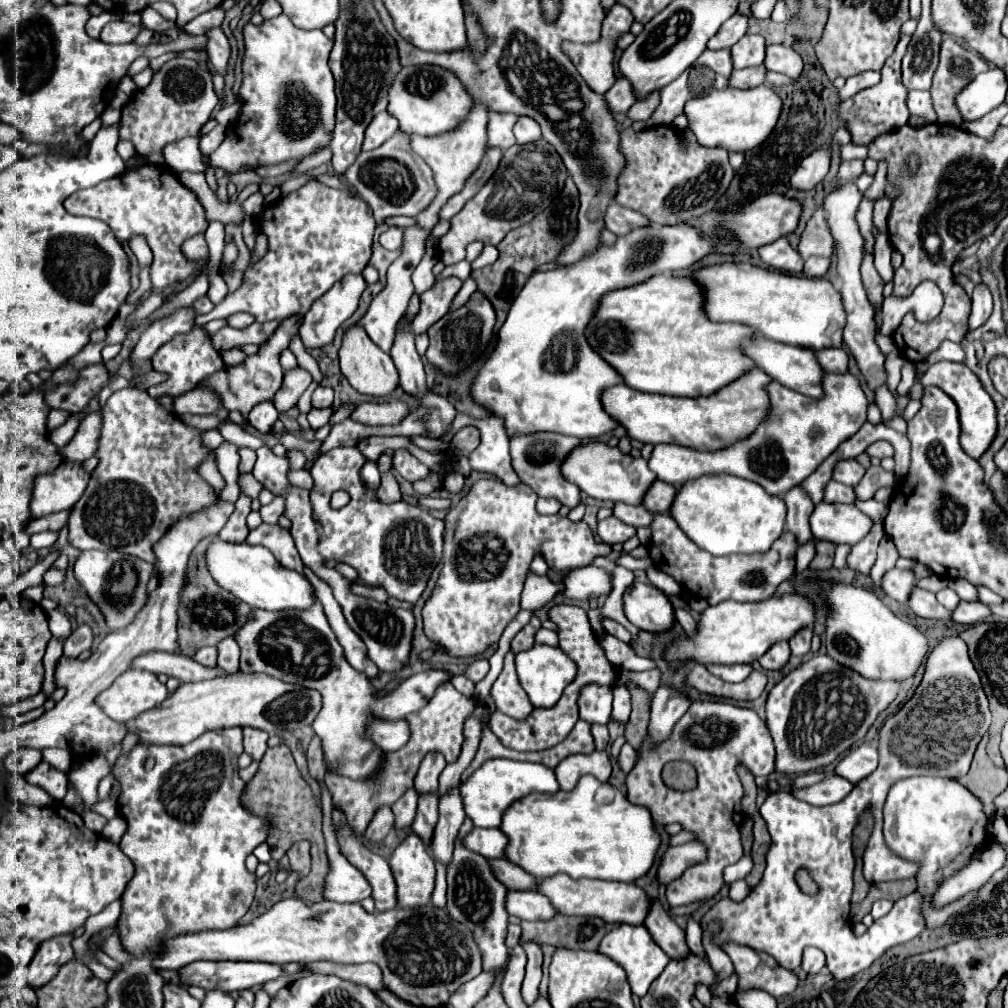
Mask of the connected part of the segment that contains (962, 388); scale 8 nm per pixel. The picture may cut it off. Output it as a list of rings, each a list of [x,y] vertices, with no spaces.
[[[938,362],[938,364],[932,364],[920,376],[920,384],[922,386],[938,386],[942,392],[946,392],[956,402],[958,416],[960,416],[960,444],[968,456],[980,458],[988,450],[992,438],[996,436],[998,424],[996,424],[996,406],[994,406],[992,398],[986,394],[986,390],[982,388],[978,376],[972,374],[970,368],[964,364]]]

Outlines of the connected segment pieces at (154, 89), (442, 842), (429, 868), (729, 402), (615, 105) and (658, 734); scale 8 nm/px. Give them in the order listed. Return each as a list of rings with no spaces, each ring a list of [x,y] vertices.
[[[176,58],[164,64],[164,68],[160,68],[160,72],[144,90],[136,90],[134,96],[130,96],[122,110],[120,138],[130,140],[138,150],[138,154],[128,162],[128,170],[142,166],[146,158],[148,164],[164,164],[160,150],[184,136],[196,136],[200,128],[210,120],[216,104],[218,96],[212,88],[212,72],[202,70],[194,60],[188,58]]]
[[[456,790],[452,792],[452,796],[442,796],[438,810],[440,810],[440,818],[428,848],[436,860],[448,866],[452,862],[452,850],[454,850],[458,830],[466,818],[464,808],[460,804],[460,792]]]
[[[410,834],[390,858],[400,908],[418,908],[430,902],[436,866],[420,836]]]
[[[750,368],[738,380],[726,384],[706,398],[674,398],[662,394],[646,394],[626,384],[610,386],[602,392],[600,402],[606,414],[626,428],[626,434],[644,444],[684,444],[688,448],[716,450],[734,440],[752,434],[758,420],[768,414],[768,394],[764,386],[772,382],[760,368]]]
[[[624,76],[616,80],[616,84],[606,92],[606,100],[608,100],[608,106],[612,108],[612,112],[616,114],[628,112],[628,108],[638,100],[634,90],[632,90],[632,84],[630,80],[626,80]]]
[[[662,686],[654,692],[650,724],[648,724],[648,734],[650,734],[652,746],[658,746],[660,742],[668,740],[674,724],[686,714],[688,706],[690,706],[690,702],[684,692],[670,690],[668,686]]]

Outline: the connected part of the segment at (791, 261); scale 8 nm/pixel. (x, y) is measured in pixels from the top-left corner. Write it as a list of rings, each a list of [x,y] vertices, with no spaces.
[[[782,236],[772,244],[766,244],[758,250],[762,262],[774,270],[780,272],[790,272],[790,274],[800,274],[804,268],[802,256],[790,246],[788,238]]]

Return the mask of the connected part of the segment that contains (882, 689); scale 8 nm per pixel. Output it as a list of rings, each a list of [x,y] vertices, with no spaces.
[[[816,656],[804,662],[800,668],[792,670],[782,682],[778,682],[766,702],[766,722],[776,746],[776,772],[798,776],[832,764],[840,754],[844,754],[852,744],[862,740],[876,720],[876,716],[888,708],[896,698],[900,682],[896,680],[870,680],[852,668],[834,662],[830,656]]]

